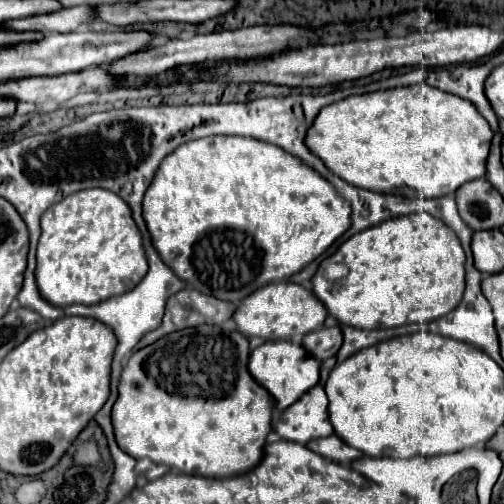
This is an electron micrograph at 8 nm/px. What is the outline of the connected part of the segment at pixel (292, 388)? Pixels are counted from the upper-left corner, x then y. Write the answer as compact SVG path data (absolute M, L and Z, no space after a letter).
M268 341L256 347L250 353L248 371L276 399L278 411L284 411L286 407L290 407L298 397L302 397L318 383L318 361L306 355L306 351L302 351L302 345L296 345L290 341Z

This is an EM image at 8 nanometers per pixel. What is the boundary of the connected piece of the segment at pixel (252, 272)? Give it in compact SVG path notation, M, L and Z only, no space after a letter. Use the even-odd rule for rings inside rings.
M216 135L216 137L204 137L198 141L190 141L182 147L178 147L178 151L170 153L160 163L160 167L154 175L154 183L150 183L150 187L146 191L146 199L142 201L142 217L150 231L154 249L158 251L162 261L174 271L176 277L180 277L182 281L186 281L188 285L192 285L194 289L198 289L206 295L214 295L218 299L238 305L242 297L254 293L256 289L268 285L268 283L288 279L290 275L302 271L318 255L322 255L350 227L350 205L342 197L336 195L334 187L324 177L320 177L314 169L308 169L300 159L294 159L290 153L282 151L280 147L274 147L270 143L262 143L256 139L246 139L246 137Z

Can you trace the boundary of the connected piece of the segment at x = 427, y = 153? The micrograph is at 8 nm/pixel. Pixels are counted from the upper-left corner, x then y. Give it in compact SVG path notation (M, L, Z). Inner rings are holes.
M418 83L326 105L304 143L334 175L354 187L390 195L414 191L422 197L444 197L462 183L484 177L492 135L470 101Z

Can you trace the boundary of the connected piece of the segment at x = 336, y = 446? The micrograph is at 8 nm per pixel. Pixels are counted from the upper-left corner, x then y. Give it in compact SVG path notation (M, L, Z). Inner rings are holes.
M330 435L326 439L314 439L306 445L308 449L312 449L314 453L334 461L334 463L340 463L340 465L350 465L352 461L360 459L362 457L362 451L342 443L342 439L338 439L336 435Z

